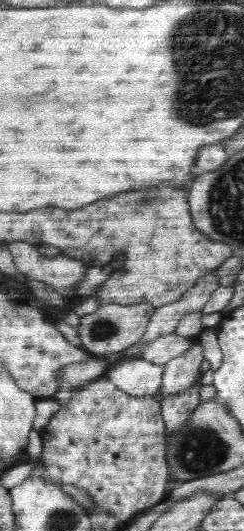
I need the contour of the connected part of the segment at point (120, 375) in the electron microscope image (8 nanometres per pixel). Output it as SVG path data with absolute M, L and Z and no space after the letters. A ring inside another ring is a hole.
M117 357L114 363L110 365L105 377L109 378L121 391L131 395L131 398L145 398L149 395L155 398L157 391L162 387L162 375L164 373L164 364L156 364L146 359L120 359Z

